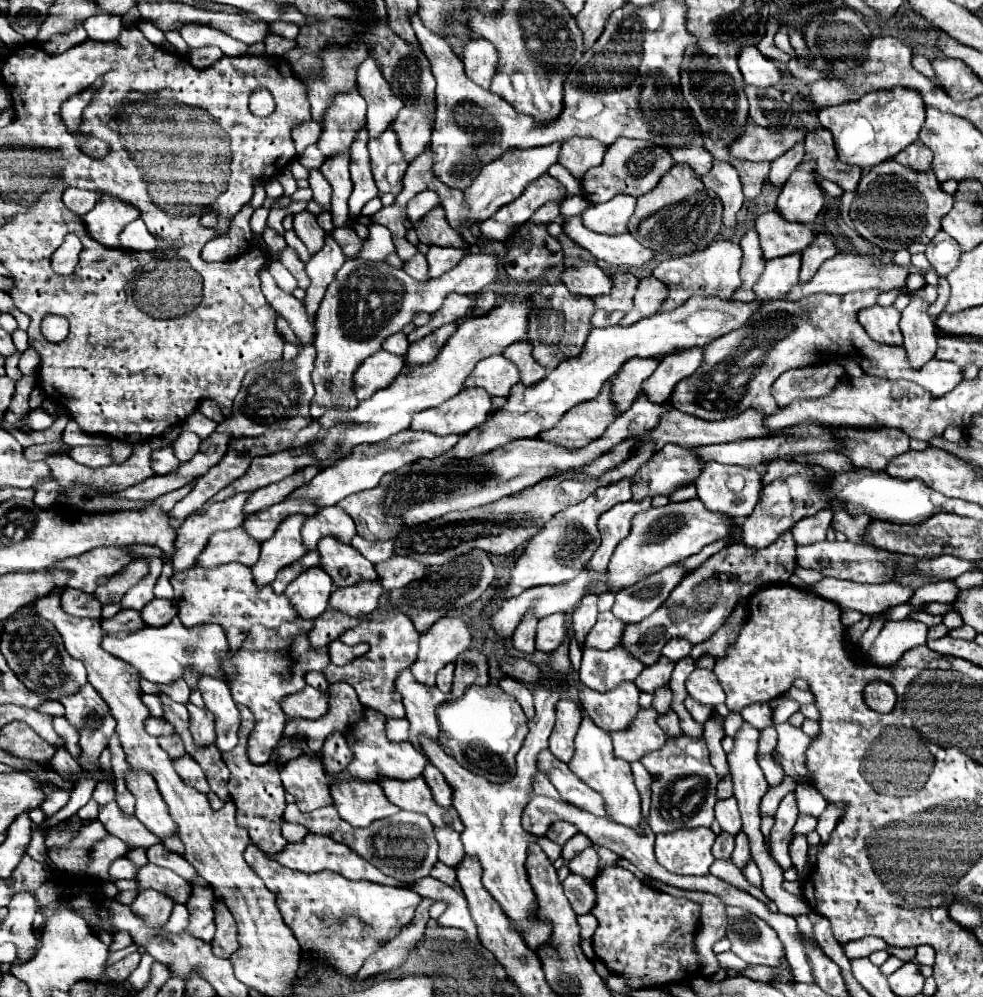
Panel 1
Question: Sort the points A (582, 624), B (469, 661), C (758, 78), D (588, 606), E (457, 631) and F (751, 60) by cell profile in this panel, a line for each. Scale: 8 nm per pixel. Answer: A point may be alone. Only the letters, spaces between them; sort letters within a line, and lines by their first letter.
A D
B
C F
E

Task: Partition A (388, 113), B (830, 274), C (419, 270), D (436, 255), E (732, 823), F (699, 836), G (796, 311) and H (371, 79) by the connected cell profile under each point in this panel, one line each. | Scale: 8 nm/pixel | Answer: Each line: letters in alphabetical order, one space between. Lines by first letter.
A H
B
C
D
E
F
G

